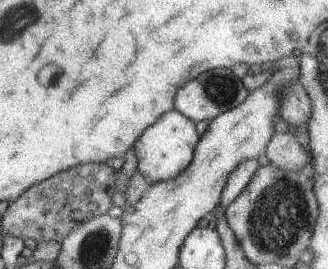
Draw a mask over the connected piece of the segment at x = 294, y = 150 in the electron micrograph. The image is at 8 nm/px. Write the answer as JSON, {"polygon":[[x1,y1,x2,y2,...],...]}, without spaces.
{"polygon":[[294,131,288,133,274,132,274,137,266,146,265,153,272,167,284,171,296,172,304,169,310,161,310,155,297,141]]}

